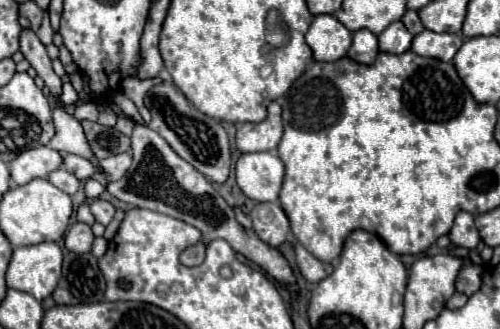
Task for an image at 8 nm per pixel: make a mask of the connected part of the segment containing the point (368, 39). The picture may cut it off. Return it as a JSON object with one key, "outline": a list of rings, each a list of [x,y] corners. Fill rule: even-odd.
{"outline":[[[370,30],[354,32],[354,42],[348,50],[348,58],[360,64],[372,64],[378,56],[378,38]]]}

